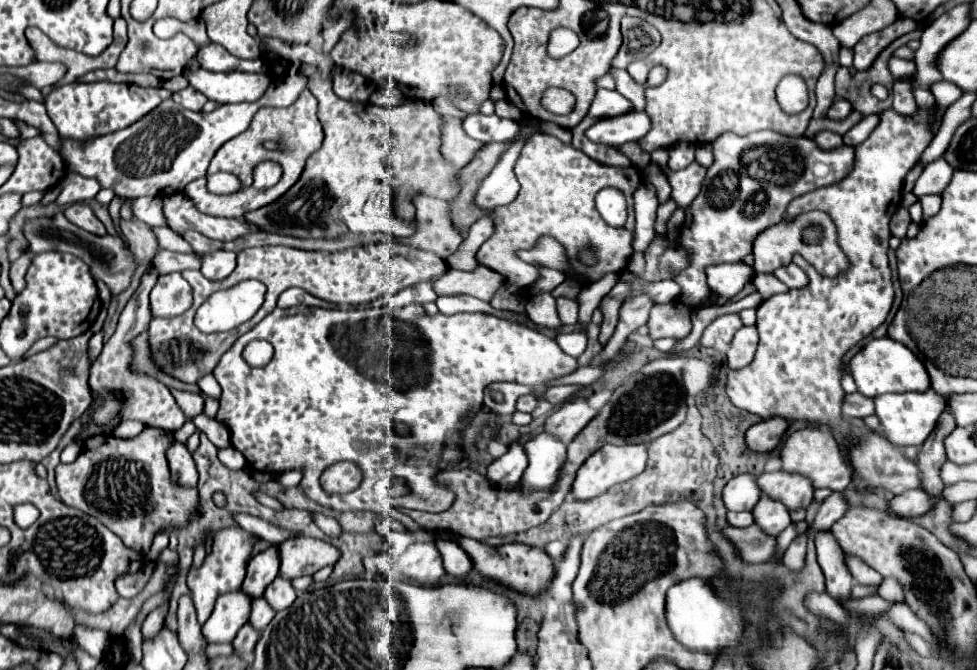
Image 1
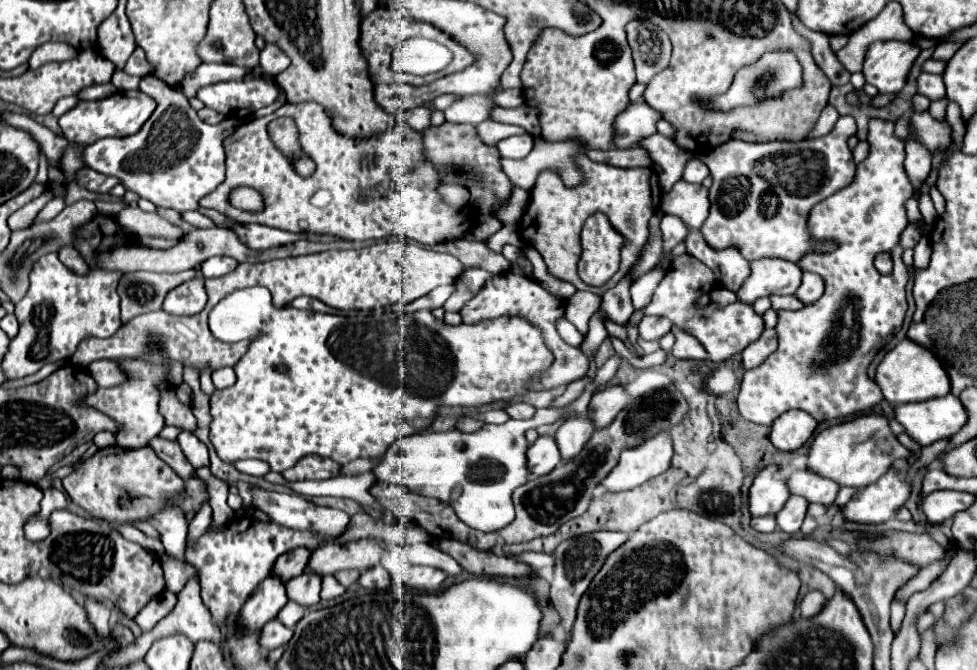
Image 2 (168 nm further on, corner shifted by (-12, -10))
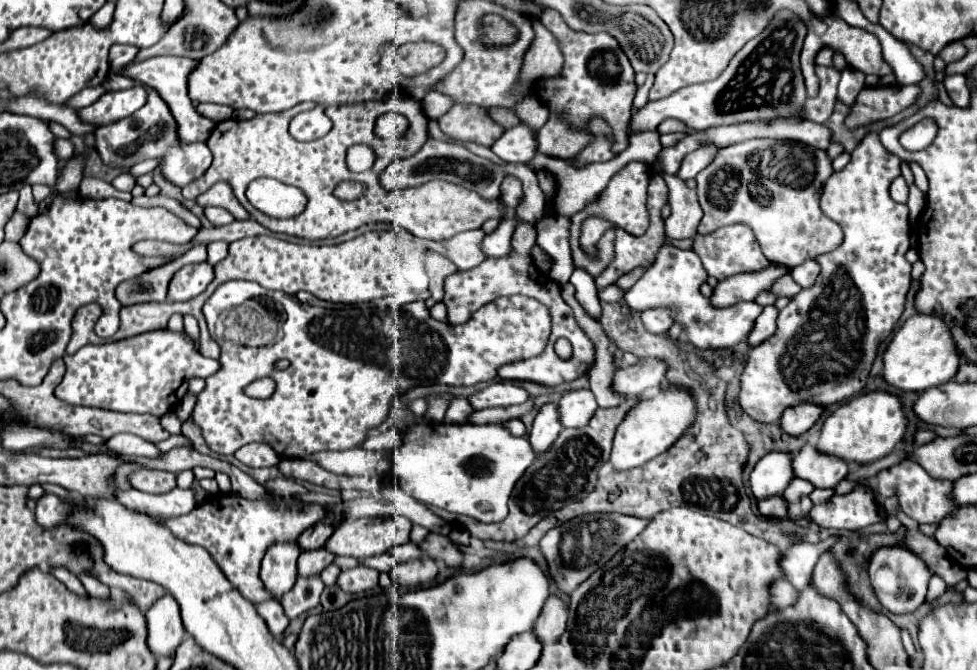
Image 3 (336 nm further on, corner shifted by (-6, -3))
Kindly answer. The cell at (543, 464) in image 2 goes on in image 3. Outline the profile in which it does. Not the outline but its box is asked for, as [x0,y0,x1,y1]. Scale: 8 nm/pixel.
[528,403,562,455]

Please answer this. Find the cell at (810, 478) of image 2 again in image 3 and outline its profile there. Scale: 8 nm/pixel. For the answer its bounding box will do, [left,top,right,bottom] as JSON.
[794,445,848,489]

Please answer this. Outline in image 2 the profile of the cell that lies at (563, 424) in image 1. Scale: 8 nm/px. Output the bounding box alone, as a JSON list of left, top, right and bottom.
[588,386,630,428]

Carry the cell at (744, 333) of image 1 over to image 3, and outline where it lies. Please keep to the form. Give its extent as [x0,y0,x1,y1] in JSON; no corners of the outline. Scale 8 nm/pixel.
[748,305,778,347]

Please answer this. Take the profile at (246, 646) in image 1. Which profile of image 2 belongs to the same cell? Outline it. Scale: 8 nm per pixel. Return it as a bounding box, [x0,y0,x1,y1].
[260,620,292,650]

